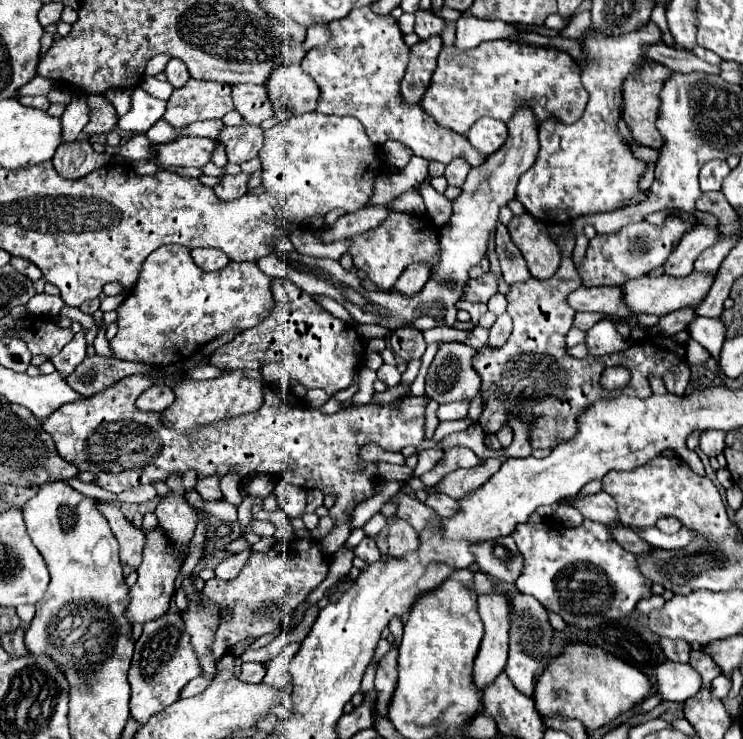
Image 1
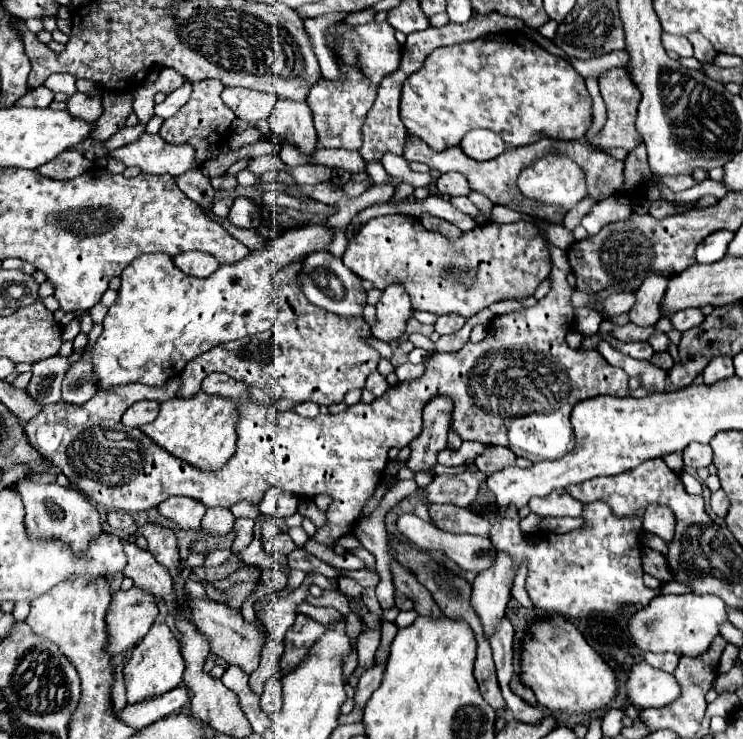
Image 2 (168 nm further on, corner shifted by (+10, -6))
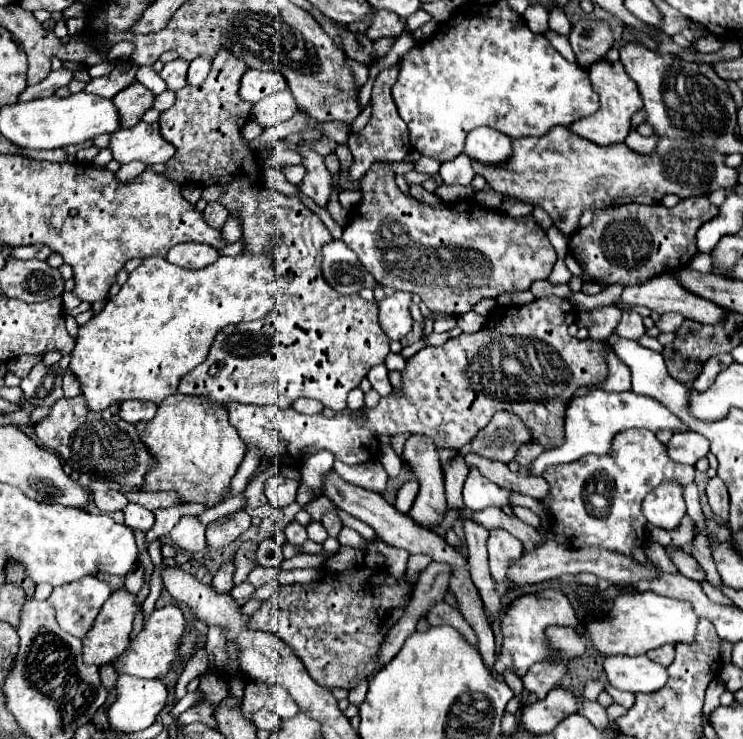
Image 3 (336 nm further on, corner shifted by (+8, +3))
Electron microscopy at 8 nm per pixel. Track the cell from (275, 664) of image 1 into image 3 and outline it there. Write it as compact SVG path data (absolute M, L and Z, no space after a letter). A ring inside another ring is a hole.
M273 685L271 687L271 695L267 699L267 709L271 709L277 717L281 719L287 719L287 717L293 717L297 713L297 703L291 699L291 695L281 687L281 685Z

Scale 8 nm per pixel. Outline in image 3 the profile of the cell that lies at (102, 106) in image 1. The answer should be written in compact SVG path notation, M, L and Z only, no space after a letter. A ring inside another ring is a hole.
M137 81L131 83L129 87L125 87L123 91L119 91L113 97L113 105L119 111L119 127L127 129L133 127L135 123L141 121L141 115L151 109L155 95L145 89L143 85L139 85Z

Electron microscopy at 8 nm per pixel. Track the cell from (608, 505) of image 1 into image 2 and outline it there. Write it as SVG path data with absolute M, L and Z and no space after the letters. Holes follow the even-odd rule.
M553 490L549 498L533 498L529 508L537 516L573 516L579 518L583 504L571 498L565 490Z

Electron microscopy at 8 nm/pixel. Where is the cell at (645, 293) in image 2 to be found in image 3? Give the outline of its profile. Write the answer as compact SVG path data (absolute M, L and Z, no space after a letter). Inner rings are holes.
M623 311L623 319L619 323L619 329L615 331L619 337L627 337L627 339L639 339L645 333L643 327L643 317L635 311Z

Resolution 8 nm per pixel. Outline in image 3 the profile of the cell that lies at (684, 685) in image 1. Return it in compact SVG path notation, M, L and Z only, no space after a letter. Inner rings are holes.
M615 655L605 659L605 673L613 687L629 693L653 693L663 689L669 673L647 655Z

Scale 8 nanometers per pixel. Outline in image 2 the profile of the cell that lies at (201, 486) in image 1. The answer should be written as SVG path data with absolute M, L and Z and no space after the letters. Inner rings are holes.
M173 496L167 498L165 502L161 502L157 506L157 510L161 512L161 516L173 520L179 528L183 530L201 530L201 518L205 514L205 504L193 500L193 498L185 498L185 496Z

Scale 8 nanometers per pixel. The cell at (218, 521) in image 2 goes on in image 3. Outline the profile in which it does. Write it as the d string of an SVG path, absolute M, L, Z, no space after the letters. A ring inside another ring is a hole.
M245 509L231 513L225 521L207 523L207 543L211 549L223 549L227 543L235 541L245 529L249 529L251 517Z

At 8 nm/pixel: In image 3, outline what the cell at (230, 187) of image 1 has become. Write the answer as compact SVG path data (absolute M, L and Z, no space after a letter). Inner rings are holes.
M215 201L215 203L207 203L207 207L205 207L205 211L203 211L205 221L207 221L209 225L213 225L215 229L221 229L221 227L223 227L227 215L229 215L227 209L223 209L223 205L221 205L219 201Z

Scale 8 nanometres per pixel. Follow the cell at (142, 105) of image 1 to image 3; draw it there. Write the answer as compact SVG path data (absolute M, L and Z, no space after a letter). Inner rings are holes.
M199 57L191 61L189 71L187 71L187 85L201 85L211 69L211 59L209 57Z

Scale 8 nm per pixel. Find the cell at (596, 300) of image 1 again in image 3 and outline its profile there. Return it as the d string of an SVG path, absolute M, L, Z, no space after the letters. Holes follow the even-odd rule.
M665 273L663 277L655 277L655 281L647 281L647 285L625 287L623 293L621 293L621 301L627 303L627 305L645 305L651 311L657 311L659 315L669 313L669 311L677 311L677 313L683 313L687 319L707 323L707 325L713 325L715 321L721 321L723 313L725 313L725 309L721 309L719 305L715 307L715 303L711 303L709 299L703 299L703 297L691 293L689 289L685 289L683 283L675 275L669 275L669 273Z

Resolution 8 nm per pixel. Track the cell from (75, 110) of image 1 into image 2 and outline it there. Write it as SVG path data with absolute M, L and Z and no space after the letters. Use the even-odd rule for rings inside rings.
M75 92L69 100L67 100L67 110L77 116L83 118L87 122L95 122L101 116L101 96L87 96L81 92Z

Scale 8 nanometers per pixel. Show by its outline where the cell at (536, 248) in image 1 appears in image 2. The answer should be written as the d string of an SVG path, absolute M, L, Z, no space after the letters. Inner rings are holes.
M391 214L371 218L361 230L349 240L343 254L343 264L355 272L359 278L369 280L375 288L385 290L393 282L401 282L411 296L413 310L441 314L461 314L469 318L479 310L487 308L493 302L505 298L529 298L535 294L537 286L551 274L551 254L547 242L539 234L539 228L533 222L511 222L511 224L483 224L469 232L463 232L461 238L449 240L439 232L427 230L419 218L407 214Z

